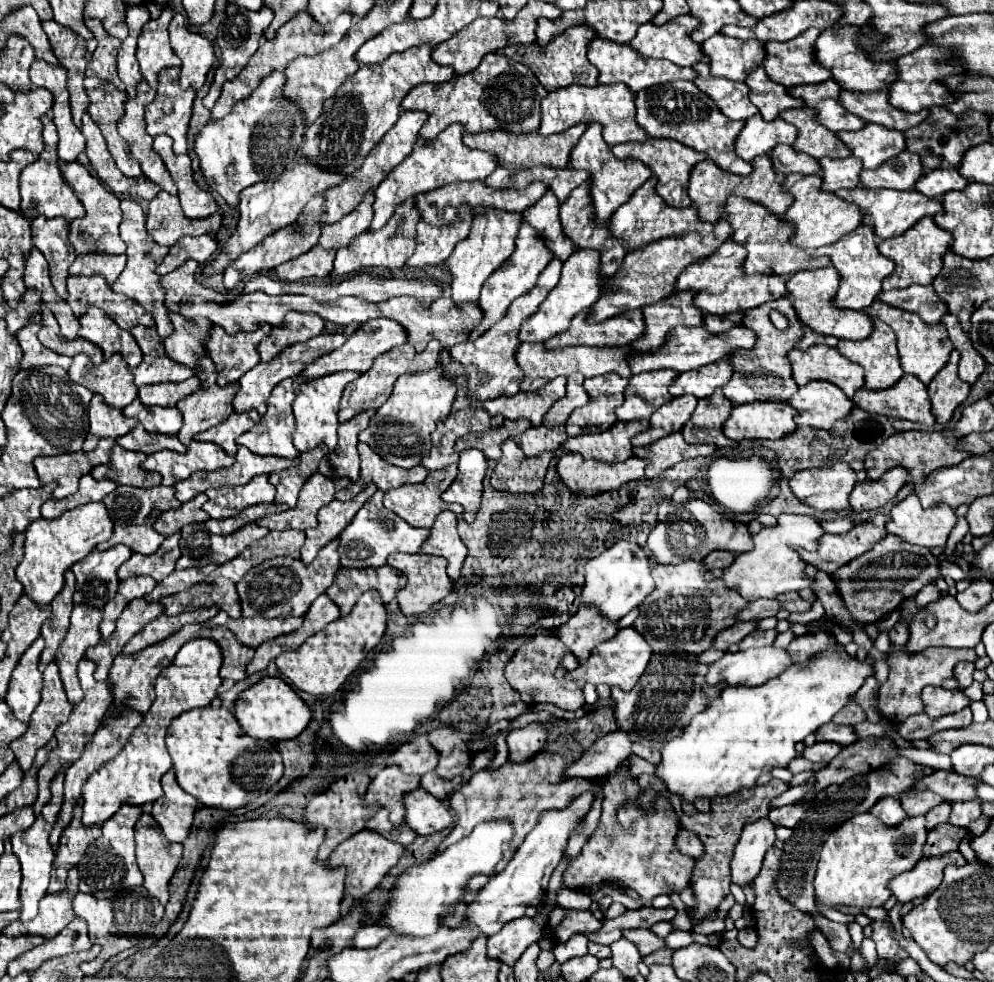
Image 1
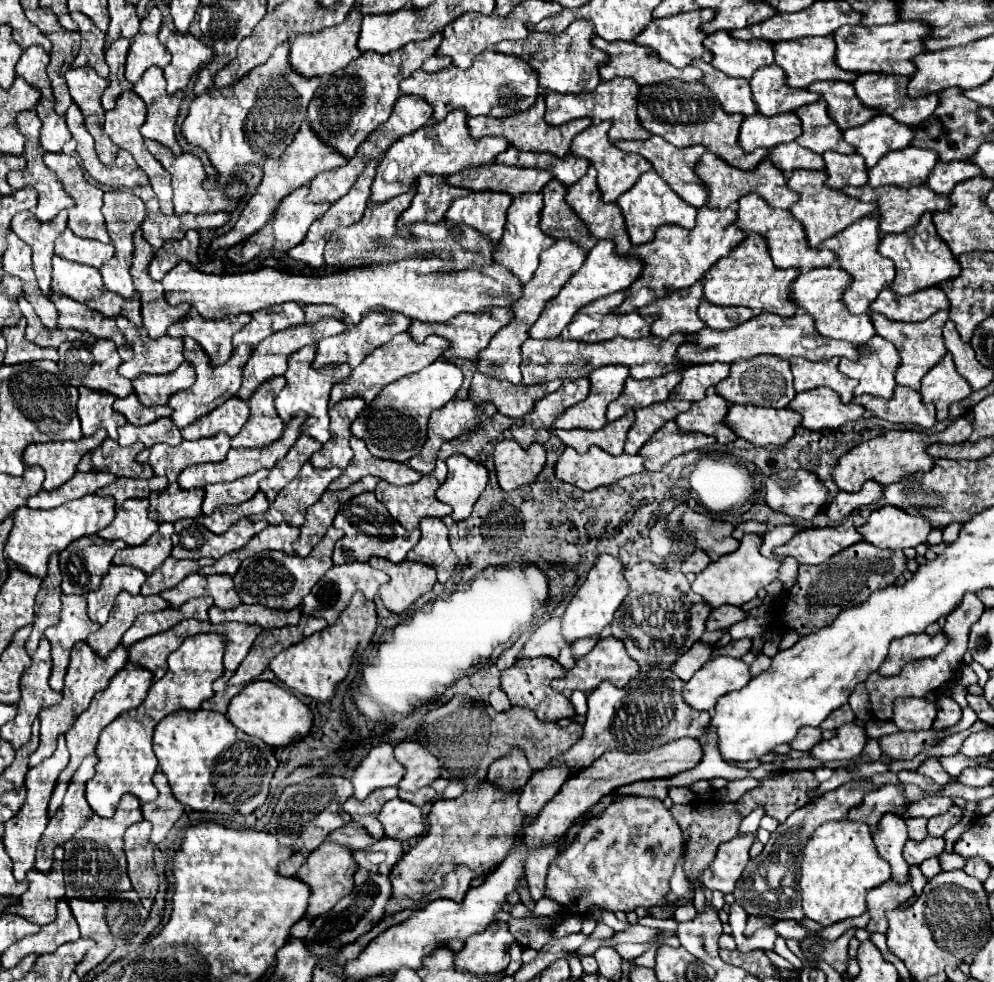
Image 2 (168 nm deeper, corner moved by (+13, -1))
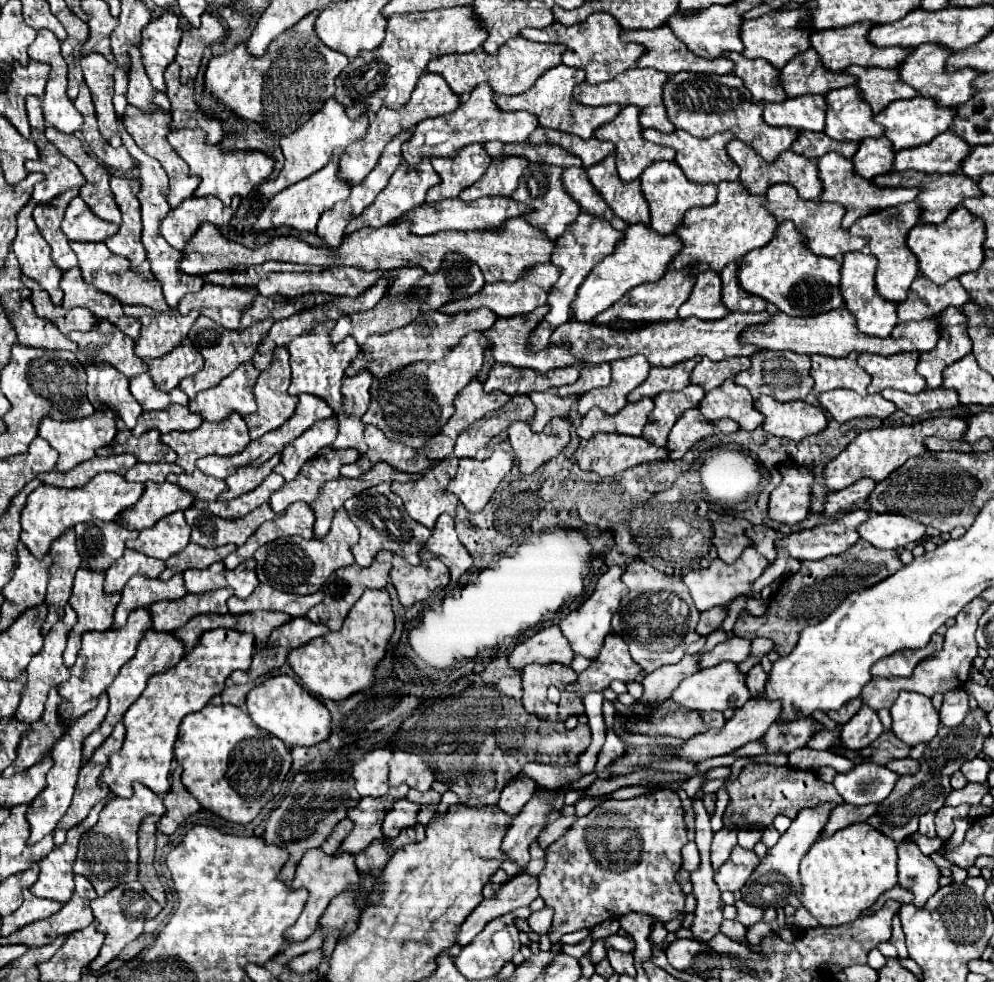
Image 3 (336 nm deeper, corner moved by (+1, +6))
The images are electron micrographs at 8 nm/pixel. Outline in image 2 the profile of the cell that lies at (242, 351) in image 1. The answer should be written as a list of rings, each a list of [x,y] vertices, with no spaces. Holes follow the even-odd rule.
[[[190,308],[186,318],[168,328],[168,336],[190,336],[206,350],[212,364],[224,364],[232,354],[232,336],[244,328],[250,318],[250,314],[230,314],[226,318],[210,320],[200,316],[196,308]]]

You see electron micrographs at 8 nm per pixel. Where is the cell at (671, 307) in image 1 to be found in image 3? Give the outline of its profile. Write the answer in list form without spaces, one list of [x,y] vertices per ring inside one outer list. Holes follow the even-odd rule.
[[[702,271],[696,275],[692,293],[688,301],[680,307],[678,317],[688,319],[688,317],[700,317],[700,319],[720,319],[728,311],[722,305],[720,299],[720,275],[712,271]]]

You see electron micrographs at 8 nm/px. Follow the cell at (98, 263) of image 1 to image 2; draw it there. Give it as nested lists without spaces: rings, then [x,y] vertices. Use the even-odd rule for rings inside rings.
[[[66,228],[56,238],[56,254],[64,256],[66,260],[76,260],[80,264],[88,264],[94,268],[100,268],[104,262],[110,260],[114,248],[112,244],[102,244],[96,240],[80,238],[70,228]]]

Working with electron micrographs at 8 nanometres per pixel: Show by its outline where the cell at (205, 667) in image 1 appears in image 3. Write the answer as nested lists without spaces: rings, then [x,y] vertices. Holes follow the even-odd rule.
[[[212,629],[200,637],[198,645],[180,659],[180,663],[166,673],[148,679],[148,687],[138,697],[138,701],[124,713],[122,721],[126,727],[126,739],[118,753],[110,757],[106,771],[100,775],[100,783],[110,789],[116,797],[132,797],[132,783],[142,783],[158,795],[170,789],[170,763],[174,757],[174,741],[178,735],[178,725],[184,715],[200,711],[210,703],[214,695],[224,691],[226,677],[232,671],[250,667],[254,655],[252,633],[240,633],[232,629]]]

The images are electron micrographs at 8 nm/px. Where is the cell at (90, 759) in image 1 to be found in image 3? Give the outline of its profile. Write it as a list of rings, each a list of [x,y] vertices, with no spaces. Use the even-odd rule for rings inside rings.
[[[150,629],[150,631],[142,637],[136,655],[120,669],[118,677],[114,679],[114,683],[112,683],[112,685],[108,687],[108,691],[106,691],[108,697],[110,697],[110,709],[108,709],[106,719],[102,721],[100,729],[94,731],[94,733],[90,733],[90,735],[86,737],[84,749],[82,749],[82,765],[84,765],[84,761],[88,761],[88,757],[92,757],[92,753],[94,753],[94,751],[102,745],[102,741],[112,733],[112,727],[122,719],[122,715],[126,713],[126,709],[142,695],[142,691],[146,689],[148,679],[150,679],[152,675],[156,675],[156,673],[164,673],[164,671],[168,671],[170,667],[174,667],[174,665],[182,659],[182,655],[184,655],[184,647],[182,647],[180,641],[174,639],[172,633],[158,633],[158,631],[152,631],[152,629]]]

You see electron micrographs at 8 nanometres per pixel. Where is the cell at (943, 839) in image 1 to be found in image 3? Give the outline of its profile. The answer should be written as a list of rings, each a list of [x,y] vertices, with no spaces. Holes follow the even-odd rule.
[[[918,835],[918,847],[920,847],[920,851],[924,853],[924,855],[932,855],[934,851],[938,851],[944,843],[940,841],[940,837],[924,837],[924,835]]]

